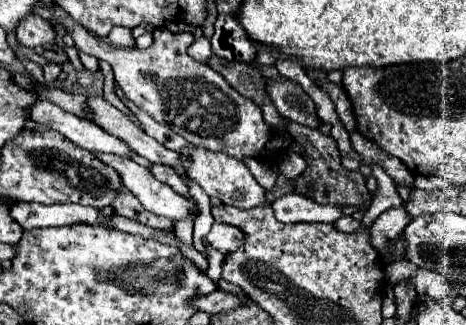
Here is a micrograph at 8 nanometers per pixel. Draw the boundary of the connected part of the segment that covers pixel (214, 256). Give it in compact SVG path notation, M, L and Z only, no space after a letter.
M203 243L208 254L208 271L207 274L214 282L218 282L221 279L222 261L225 259L225 255L220 251L217 251L212 246Z

